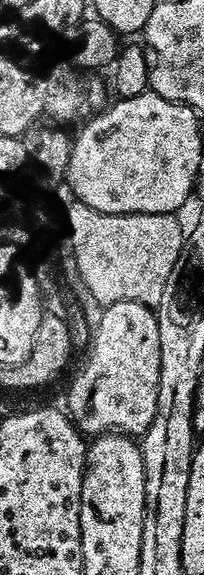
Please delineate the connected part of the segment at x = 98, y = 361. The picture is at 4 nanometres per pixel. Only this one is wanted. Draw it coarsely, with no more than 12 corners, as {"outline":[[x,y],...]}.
{"outline":[[114,302],[66,411],[85,437],[139,438],[158,402],[158,322]]}

